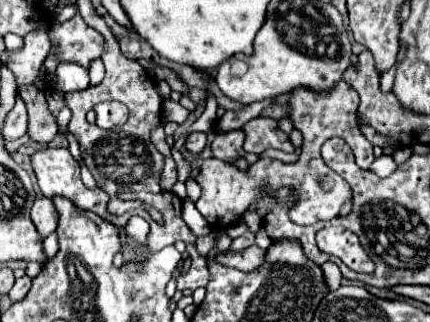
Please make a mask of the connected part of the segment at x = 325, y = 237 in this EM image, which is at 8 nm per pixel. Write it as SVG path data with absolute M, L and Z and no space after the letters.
M327 226L317 232L317 246L321 252L329 256L341 258L345 266L349 266L355 272L373 272L373 260L365 254L363 246L359 244L359 238L345 230L343 226Z

